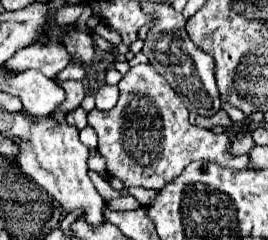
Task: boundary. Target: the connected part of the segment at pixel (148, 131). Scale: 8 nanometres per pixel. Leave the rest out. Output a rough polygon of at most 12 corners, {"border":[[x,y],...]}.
{"border":[[151,64],[89,112],[107,172],[161,190],[197,160],[243,170]]}

